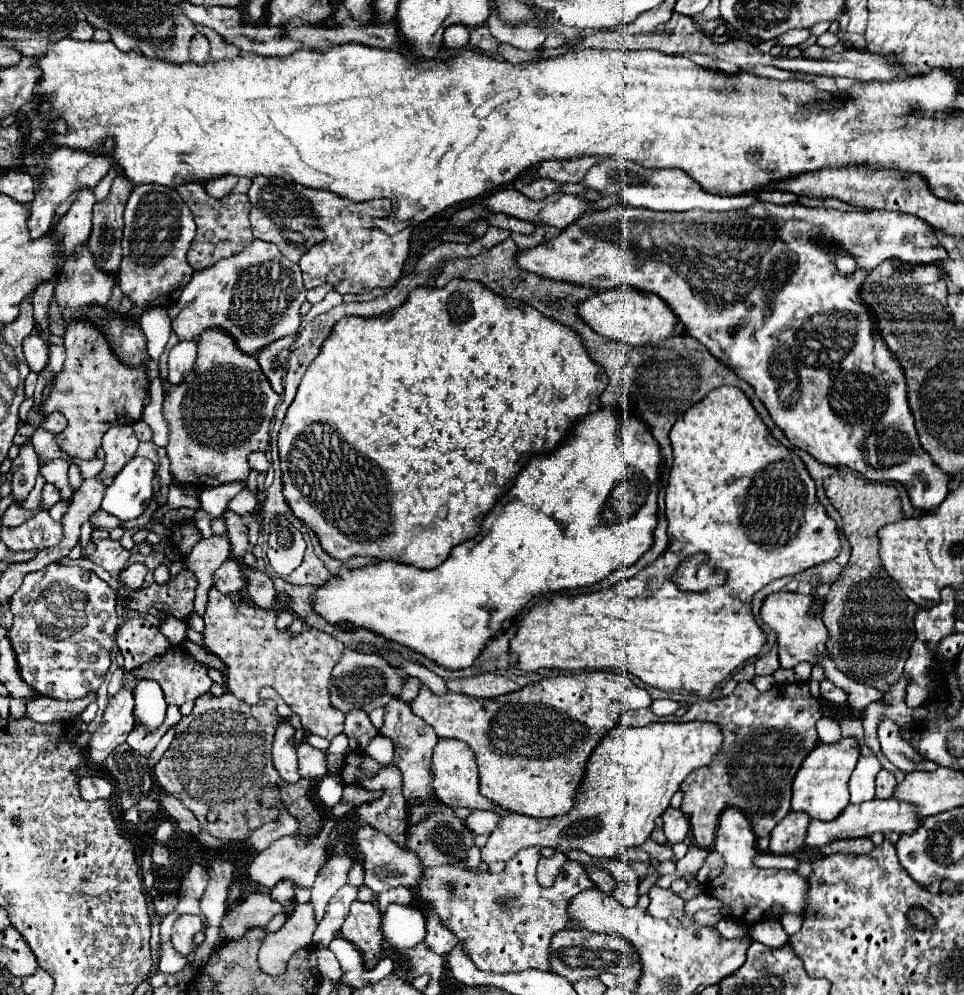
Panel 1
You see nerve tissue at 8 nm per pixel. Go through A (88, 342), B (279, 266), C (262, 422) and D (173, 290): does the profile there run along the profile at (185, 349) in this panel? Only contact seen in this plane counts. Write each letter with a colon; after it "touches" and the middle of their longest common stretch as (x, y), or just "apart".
A: apart
B: touches (188, 339)
C: touches (189, 372)
D: apart

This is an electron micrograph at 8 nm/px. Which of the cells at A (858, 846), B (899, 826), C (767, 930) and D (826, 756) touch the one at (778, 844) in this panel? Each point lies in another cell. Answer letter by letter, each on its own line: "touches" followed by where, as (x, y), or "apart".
A: apart
B: touches (806, 833)
C: apart
D: touches (802, 812)

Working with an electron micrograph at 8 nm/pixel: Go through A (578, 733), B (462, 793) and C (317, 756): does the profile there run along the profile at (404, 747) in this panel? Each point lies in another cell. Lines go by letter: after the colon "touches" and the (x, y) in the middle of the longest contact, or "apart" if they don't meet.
A: touches (424, 721)
B: touches (432, 770)
C: apart

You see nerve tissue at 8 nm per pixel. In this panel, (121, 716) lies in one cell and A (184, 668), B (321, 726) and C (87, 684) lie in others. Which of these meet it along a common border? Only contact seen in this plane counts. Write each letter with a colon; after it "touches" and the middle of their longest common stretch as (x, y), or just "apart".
A: touches (128, 689)
B: apart
C: apart

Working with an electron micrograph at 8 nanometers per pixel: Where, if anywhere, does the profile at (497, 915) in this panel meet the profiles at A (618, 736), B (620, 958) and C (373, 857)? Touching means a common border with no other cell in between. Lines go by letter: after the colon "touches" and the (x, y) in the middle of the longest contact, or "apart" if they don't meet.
A: touches (522, 849)
B: touches (550, 945)
C: touches (420, 880)

